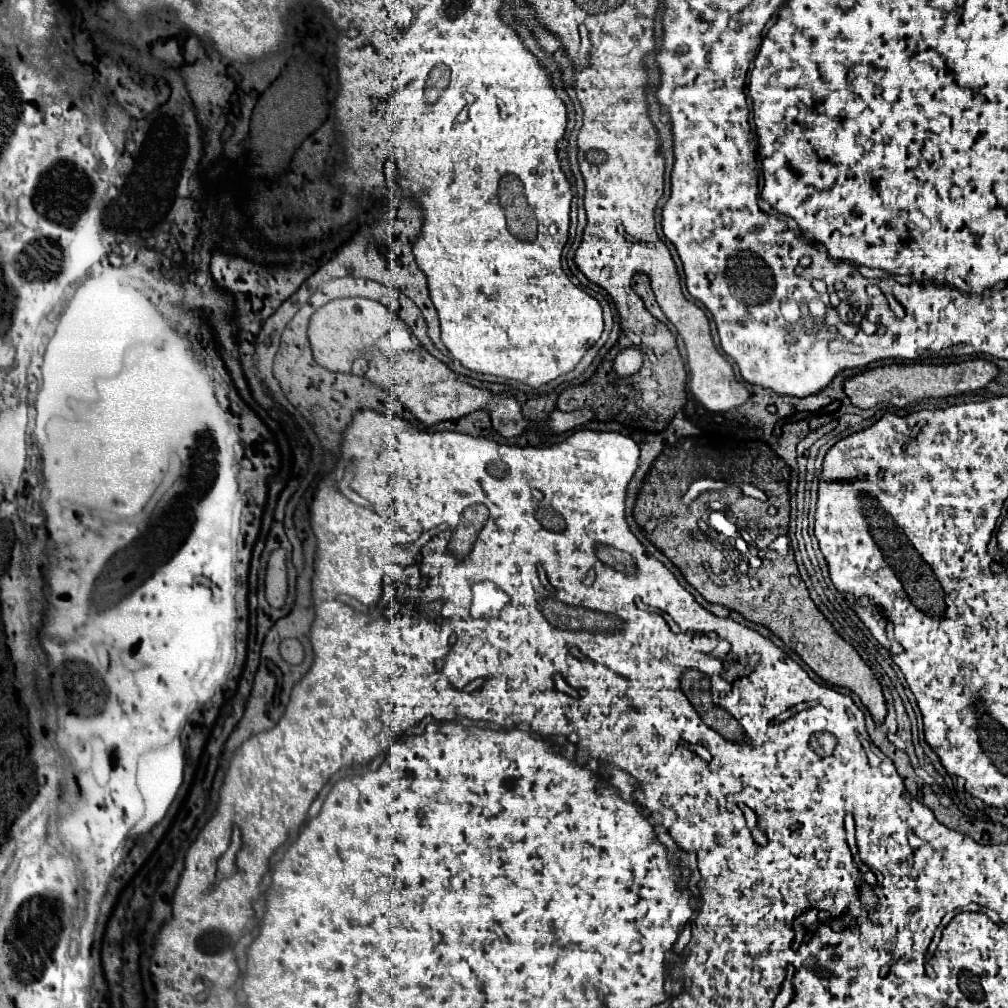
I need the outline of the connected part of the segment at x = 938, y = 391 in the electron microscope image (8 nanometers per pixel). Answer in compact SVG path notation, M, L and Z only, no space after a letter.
M966 360L958 364L892 364L882 366L874 370L866 370L850 380L844 382L844 390L850 396L852 404L858 408L872 408L878 402L892 402L894 406L906 406L908 402L922 400L922 398L942 398L942 396L954 396L962 392L970 392L976 388L986 386L990 380L994 380L998 374L998 368L988 360Z

